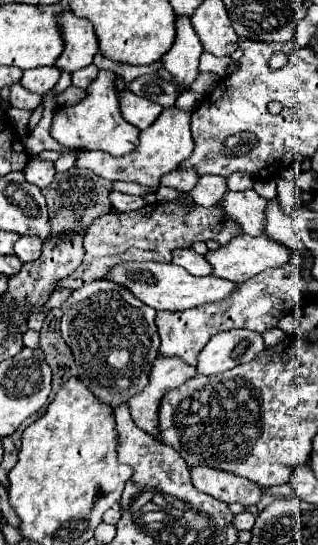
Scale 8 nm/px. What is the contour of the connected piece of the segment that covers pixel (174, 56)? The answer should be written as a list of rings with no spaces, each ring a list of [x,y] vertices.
[[[188,17],[176,19],[176,41],[172,49],[162,57],[162,65],[174,77],[178,89],[190,89],[198,77],[198,59],[202,55],[202,43],[194,33]]]

